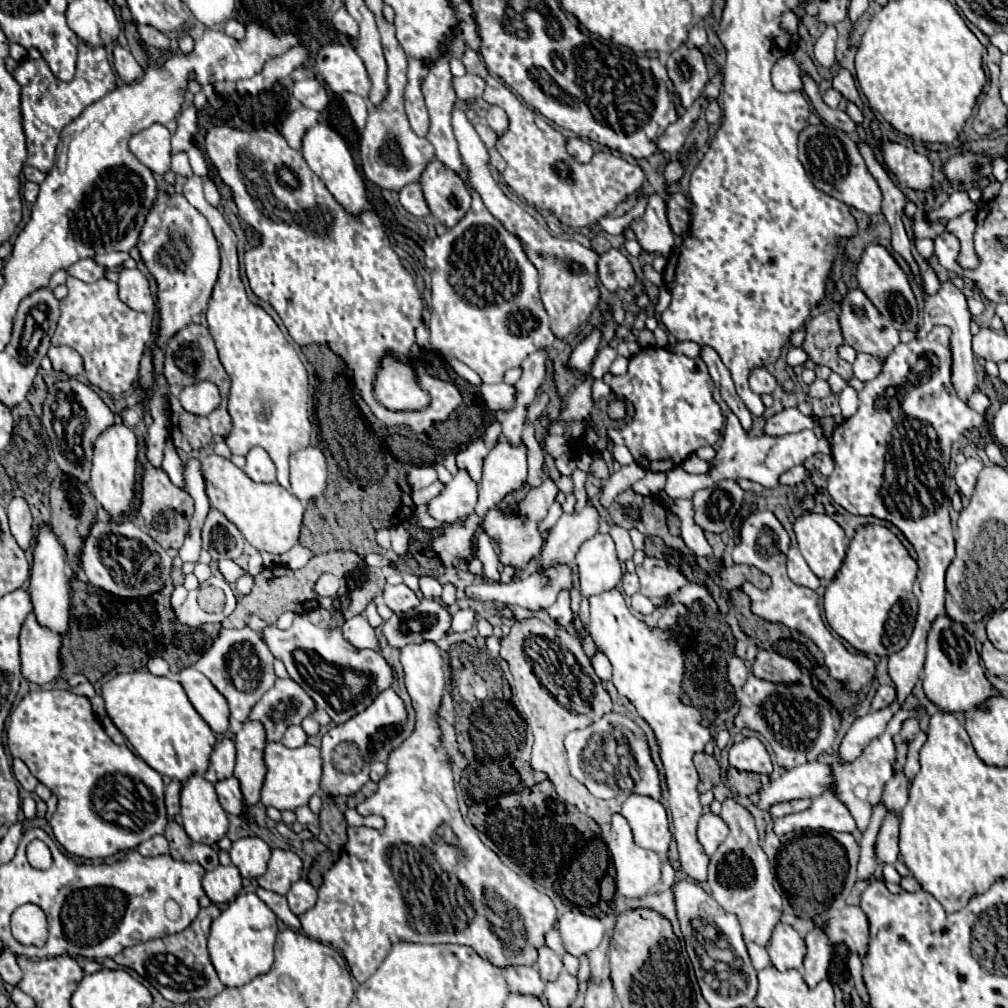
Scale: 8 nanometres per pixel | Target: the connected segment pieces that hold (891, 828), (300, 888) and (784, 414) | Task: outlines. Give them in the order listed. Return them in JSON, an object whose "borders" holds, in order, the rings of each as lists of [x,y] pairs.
{"borders":[[[[889,812],[887,818],[883,820],[883,826],[881,826],[879,838],[877,838],[877,846],[875,846],[875,854],[881,862],[885,862],[885,864],[897,862],[897,856],[899,856],[897,836],[899,836],[899,818],[895,812]]],[[[301,878],[287,892],[287,902],[289,902],[291,912],[299,916],[299,914],[303,914],[303,912],[307,912],[307,910],[311,910],[315,906],[317,890],[309,884],[309,880]]],[[[785,408],[785,410],[773,414],[771,418],[767,418],[763,430],[769,436],[785,436],[785,434],[791,434],[791,432],[801,432],[805,428],[813,428],[815,424],[821,424],[823,430],[827,430],[827,432],[831,432],[835,428],[833,418],[815,420],[813,416],[801,414],[797,408]]]]}

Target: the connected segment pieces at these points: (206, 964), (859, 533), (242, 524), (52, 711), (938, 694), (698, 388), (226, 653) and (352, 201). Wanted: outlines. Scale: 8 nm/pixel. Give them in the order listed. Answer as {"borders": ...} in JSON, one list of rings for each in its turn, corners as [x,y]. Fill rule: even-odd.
{"borders":[[[[211,904],[209,908],[201,908],[199,916],[191,922],[187,930],[125,948],[115,956],[115,962],[125,968],[133,968],[139,976],[153,982],[155,988],[173,1004],[185,1004],[189,1000],[199,1000],[199,998],[213,998],[225,988],[217,978],[217,972],[207,954],[209,926],[217,916],[219,908],[215,904]]],[[[881,524],[859,526],[847,546],[843,566],[825,588],[823,608],[829,626],[859,652],[877,654],[877,656],[891,656],[899,652],[909,642],[917,618],[917,598],[913,594],[915,576],[917,576],[917,562],[909,556],[907,548],[889,528]]],[[[217,454],[205,456],[201,460],[201,470],[211,506],[225,514],[225,518],[239,528],[239,532],[253,548],[271,554],[283,554],[299,542],[303,504],[281,484],[257,484],[231,460]]],[[[33,690],[17,708],[11,710],[11,722],[7,730],[7,746],[13,758],[27,764],[31,774],[45,784],[57,796],[57,810],[51,818],[51,828],[57,842],[73,856],[95,860],[107,858],[121,850],[133,850],[141,842],[163,834],[167,826],[165,810],[165,784],[159,772],[147,766],[127,746],[117,746],[101,722],[93,714],[91,702],[85,696],[77,696],[69,690]],[[121,820],[131,820],[135,828],[125,826]]],[[[937,618],[927,638],[927,660],[923,670],[923,692],[943,712],[969,712],[985,708],[985,702],[993,696],[1001,696],[997,688],[985,678],[979,654],[975,650],[975,638],[963,628],[963,624]]],[[[649,346],[641,348],[629,360],[625,376],[607,374],[603,382],[635,406],[633,420],[621,430],[609,432],[609,438],[615,444],[627,446],[639,466],[643,464],[649,470],[679,466],[697,448],[713,446],[721,436],[725,416],[713,400],[715,384],[701,358],[687,358],[665,348]],[[665,460],[669,460],[669,464],[659,464]]],[[[249,626],[241,630],[221,630],[215,638],[213,646],[199,658],[195,668],[203,672],[211,684],[227,698],[231,718],[245,722],[249,718],[251,708],[259,702],[259,698],[275,684],[277,676],[273,672],[273,654],[267,650],[267,644],[259,638],[255,630]]],[[[317,124],[315,128],[307,130],[307,134],[303,138],[303,150],[301,152],[303,152],[309,168],[323,180],[327,190],[333,194],[333,198],[343,206],[343,210],[349,216],[359,216],[363,212],[373,210],[373,204],[367,198],[365,182],[355,168],[355,162],[353,162],[353,156],[351,156],[348,145],[336,130],[327,124]]]]}

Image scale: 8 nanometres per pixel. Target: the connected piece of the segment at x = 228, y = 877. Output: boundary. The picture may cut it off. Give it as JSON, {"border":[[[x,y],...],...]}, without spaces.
{"border":[[[217,866],[203,878],[203,888],[211,902],[223,904],[235,900],[243,886],[243,878],[235,866]]]}

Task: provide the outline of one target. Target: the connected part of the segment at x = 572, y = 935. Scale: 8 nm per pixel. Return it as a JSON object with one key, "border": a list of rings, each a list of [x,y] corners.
{"border":[[[567,910],[559,918],[557,926],[565,950],[573,956],[583,956],[589,950],[597,948],[605,934],[605,928],[599,918],[585,916],[579,910]]]}

